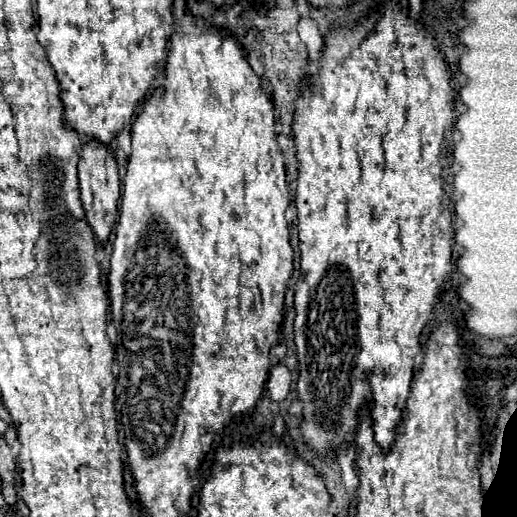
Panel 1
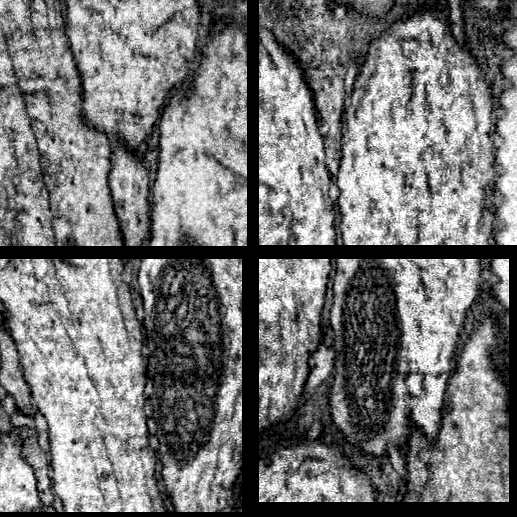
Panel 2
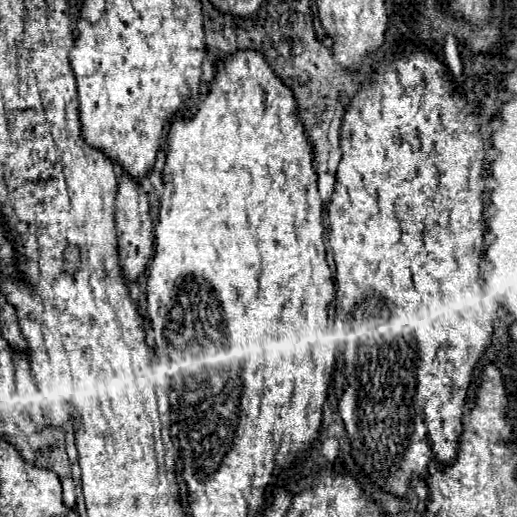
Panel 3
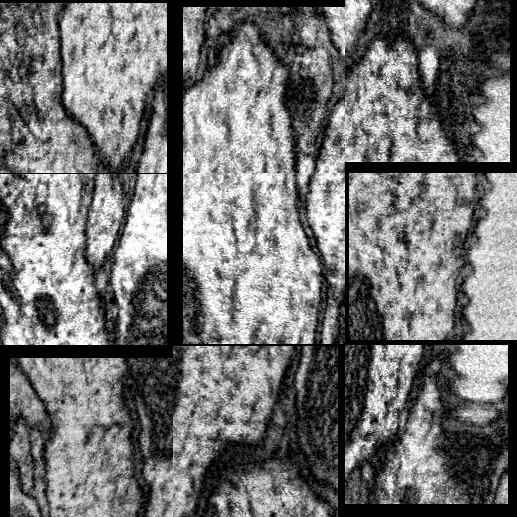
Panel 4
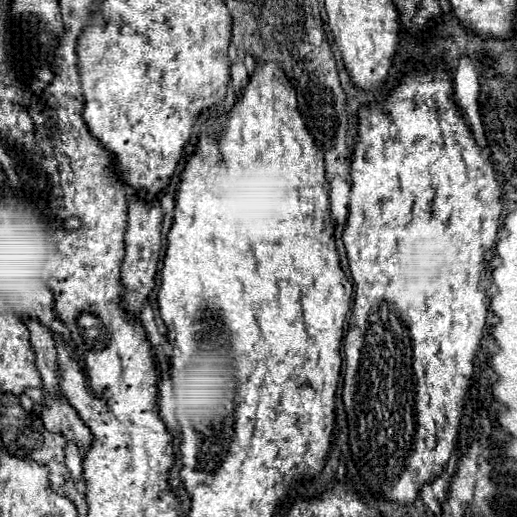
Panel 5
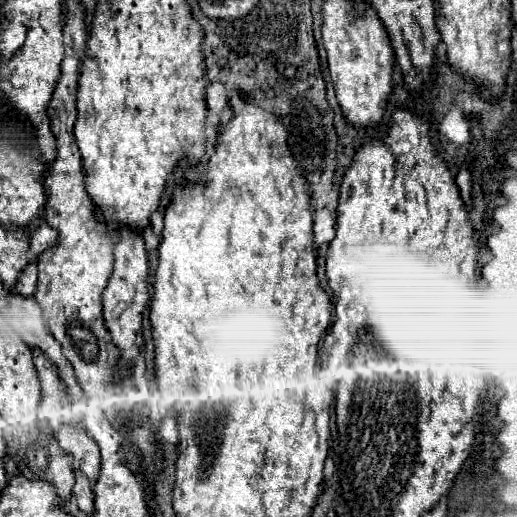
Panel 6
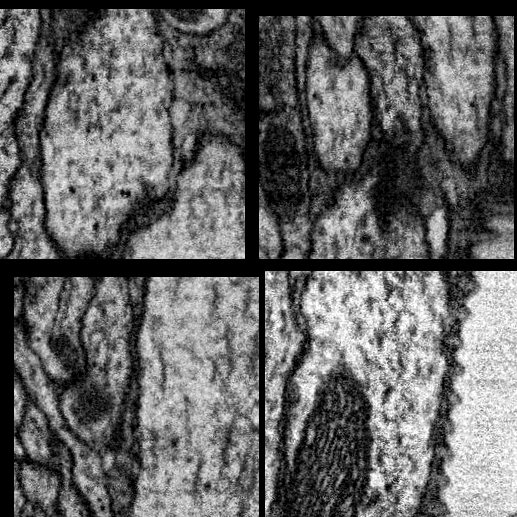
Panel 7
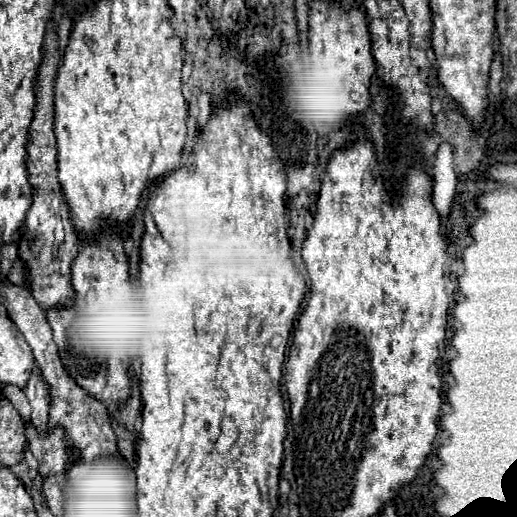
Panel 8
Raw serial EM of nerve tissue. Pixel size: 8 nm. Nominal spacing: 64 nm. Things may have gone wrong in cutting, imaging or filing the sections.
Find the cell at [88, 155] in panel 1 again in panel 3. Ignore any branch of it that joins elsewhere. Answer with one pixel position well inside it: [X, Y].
[135, 232]

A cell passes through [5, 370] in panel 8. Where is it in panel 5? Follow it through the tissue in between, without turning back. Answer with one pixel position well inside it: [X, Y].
[9, 361]

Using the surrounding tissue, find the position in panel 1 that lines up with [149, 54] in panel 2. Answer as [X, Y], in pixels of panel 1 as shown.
[123, 64]

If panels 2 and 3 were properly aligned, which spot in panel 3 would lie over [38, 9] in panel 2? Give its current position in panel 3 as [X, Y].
[42, 24]

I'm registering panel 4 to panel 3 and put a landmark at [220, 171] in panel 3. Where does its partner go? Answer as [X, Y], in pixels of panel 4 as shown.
[205, 152]

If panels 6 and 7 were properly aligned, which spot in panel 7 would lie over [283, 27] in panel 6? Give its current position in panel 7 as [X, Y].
[264, 52]

